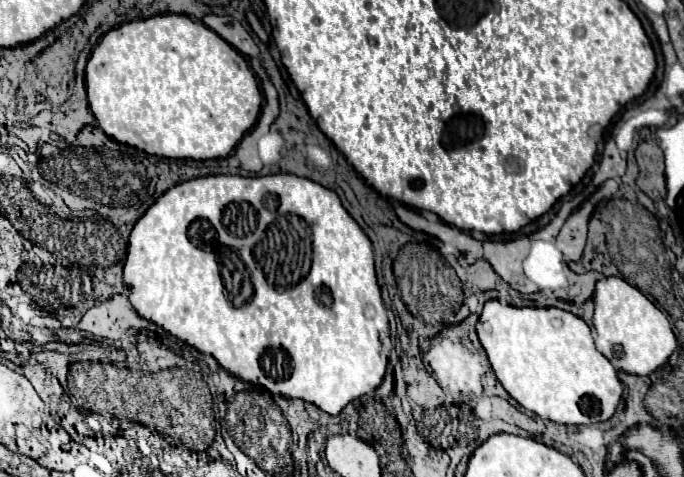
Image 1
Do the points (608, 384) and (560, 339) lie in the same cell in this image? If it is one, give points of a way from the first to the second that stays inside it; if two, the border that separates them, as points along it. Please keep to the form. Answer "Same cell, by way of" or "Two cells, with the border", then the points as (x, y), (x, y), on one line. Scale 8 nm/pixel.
Same cell, by way of (583, 369)

